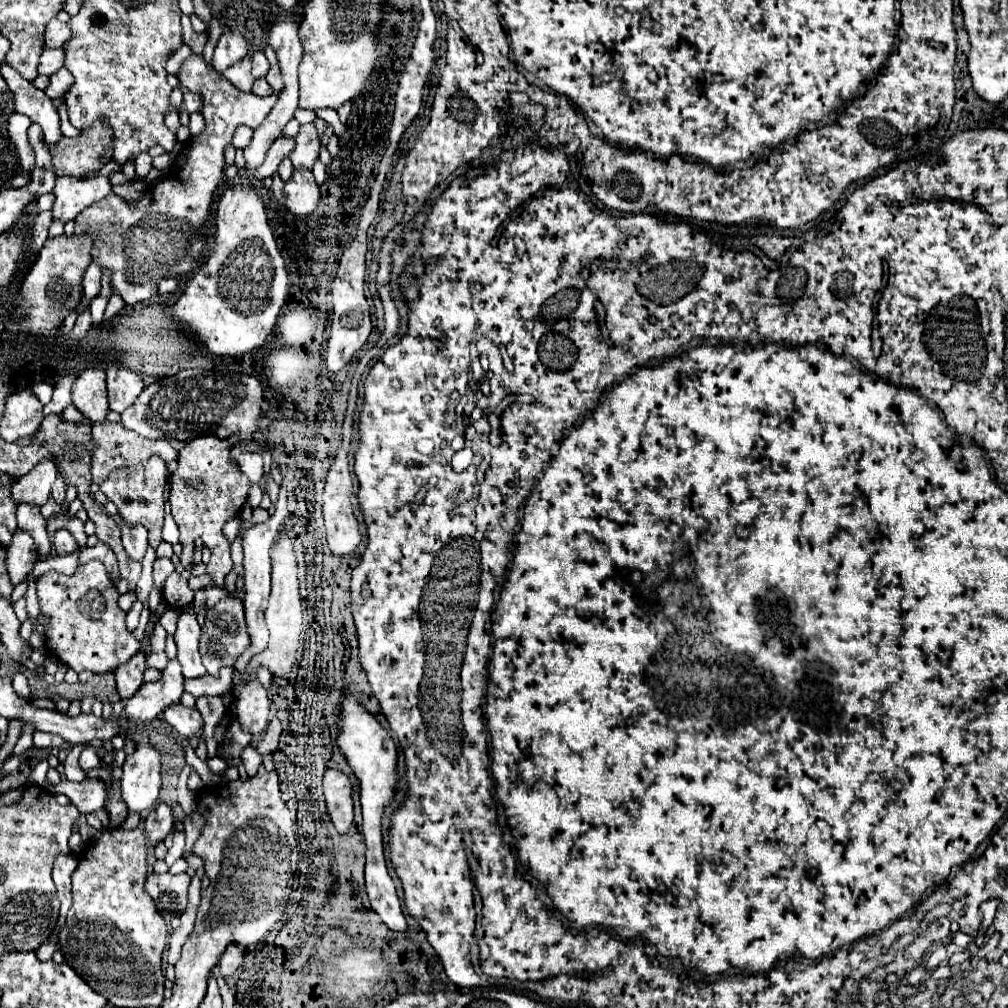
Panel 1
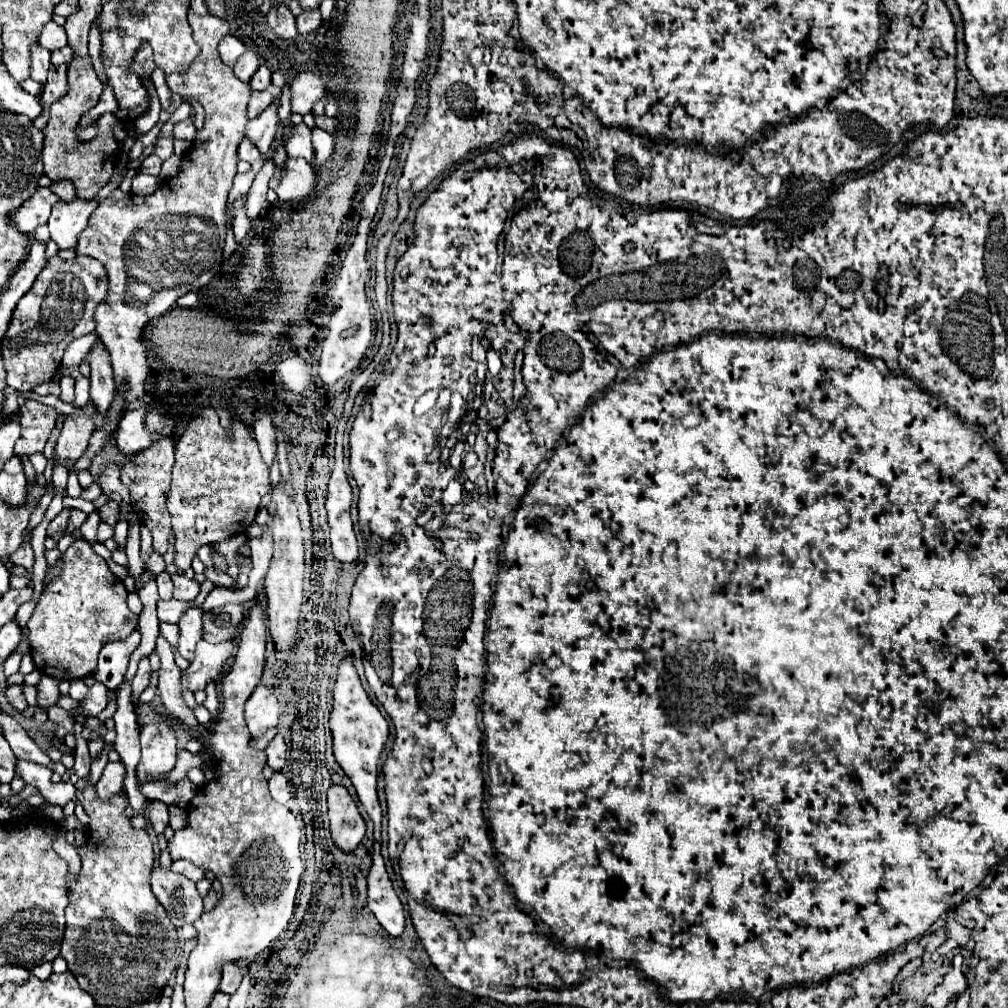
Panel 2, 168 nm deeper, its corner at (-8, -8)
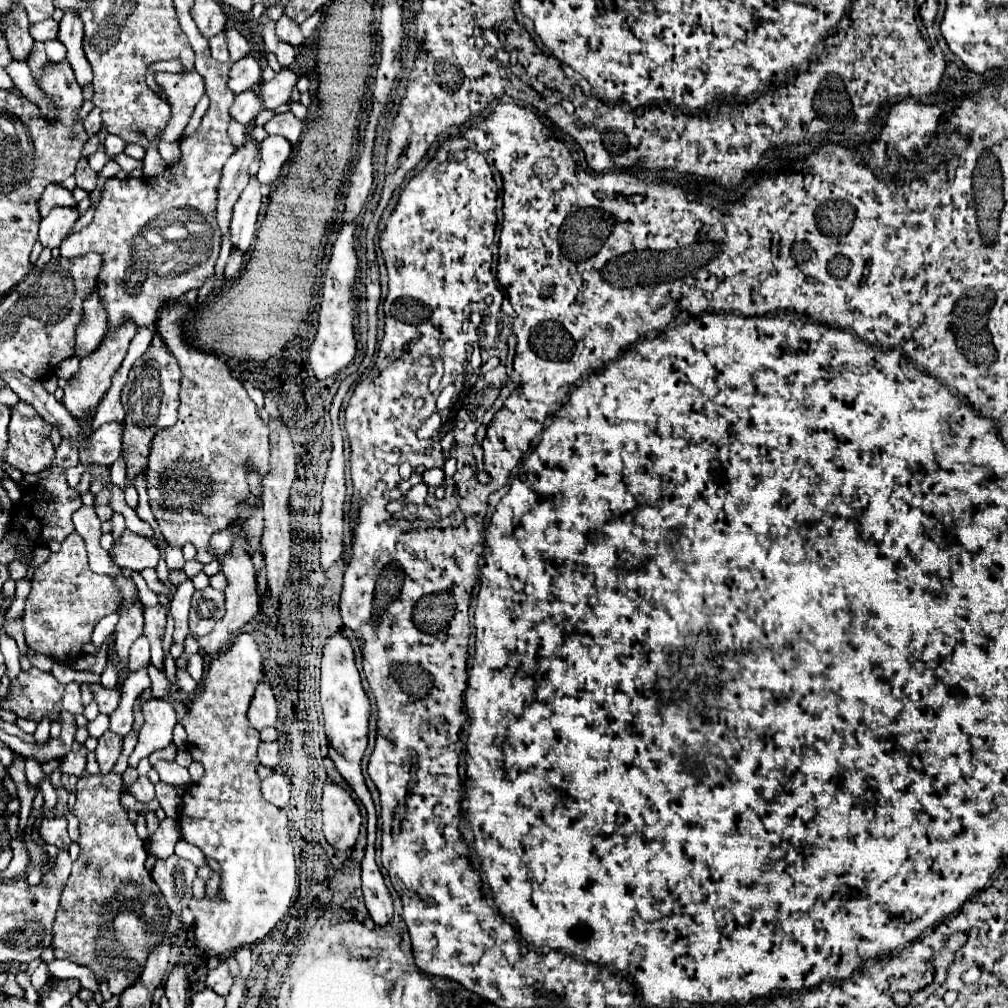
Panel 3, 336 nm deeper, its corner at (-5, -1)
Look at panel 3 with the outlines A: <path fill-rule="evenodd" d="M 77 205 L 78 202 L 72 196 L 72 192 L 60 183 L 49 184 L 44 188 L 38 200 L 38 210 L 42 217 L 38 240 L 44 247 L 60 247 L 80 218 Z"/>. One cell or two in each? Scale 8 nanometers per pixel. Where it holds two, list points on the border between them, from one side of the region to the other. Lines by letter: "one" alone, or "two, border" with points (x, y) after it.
A: two, border (75, 207), (55, 206), (42, 217)

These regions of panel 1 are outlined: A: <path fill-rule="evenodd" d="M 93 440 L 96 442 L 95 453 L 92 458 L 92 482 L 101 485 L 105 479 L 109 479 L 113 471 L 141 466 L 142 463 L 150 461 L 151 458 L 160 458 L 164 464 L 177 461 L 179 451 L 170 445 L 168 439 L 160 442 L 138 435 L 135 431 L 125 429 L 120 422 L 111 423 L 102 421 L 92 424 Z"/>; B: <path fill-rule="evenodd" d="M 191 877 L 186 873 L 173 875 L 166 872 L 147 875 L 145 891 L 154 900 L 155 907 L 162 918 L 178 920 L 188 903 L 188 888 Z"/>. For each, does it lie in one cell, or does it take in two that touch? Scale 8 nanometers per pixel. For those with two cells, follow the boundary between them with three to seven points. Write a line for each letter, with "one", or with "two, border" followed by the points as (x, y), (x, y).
A: one
B: one

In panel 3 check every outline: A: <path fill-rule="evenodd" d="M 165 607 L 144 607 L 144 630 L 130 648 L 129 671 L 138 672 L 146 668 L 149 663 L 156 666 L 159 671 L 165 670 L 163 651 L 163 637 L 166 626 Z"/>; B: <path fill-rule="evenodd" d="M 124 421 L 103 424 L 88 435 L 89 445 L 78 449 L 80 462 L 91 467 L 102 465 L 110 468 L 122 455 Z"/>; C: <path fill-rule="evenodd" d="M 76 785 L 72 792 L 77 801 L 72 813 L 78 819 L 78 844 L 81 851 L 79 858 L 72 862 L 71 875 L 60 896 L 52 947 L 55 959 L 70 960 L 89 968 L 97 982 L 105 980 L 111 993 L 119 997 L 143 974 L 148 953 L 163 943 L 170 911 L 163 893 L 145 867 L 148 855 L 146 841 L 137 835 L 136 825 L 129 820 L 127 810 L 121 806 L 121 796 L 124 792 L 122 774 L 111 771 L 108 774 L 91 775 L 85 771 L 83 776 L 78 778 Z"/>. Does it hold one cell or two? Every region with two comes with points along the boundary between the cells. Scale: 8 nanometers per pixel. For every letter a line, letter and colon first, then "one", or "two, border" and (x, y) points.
A: two, border (143, 635), (149, 644), (150, 662)
B: one
C: one

